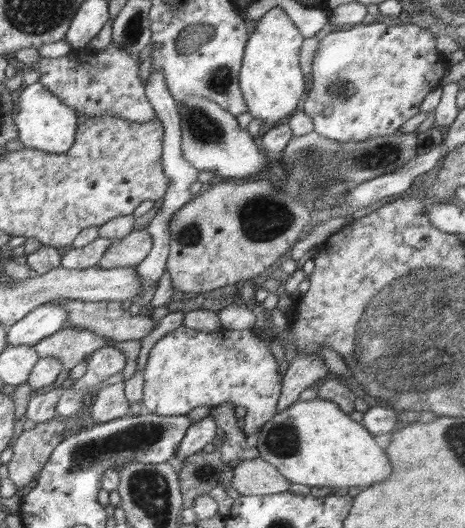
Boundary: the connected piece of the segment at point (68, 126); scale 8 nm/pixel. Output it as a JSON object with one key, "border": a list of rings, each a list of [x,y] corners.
{"border":[[[32,83],[20,93],[20,102],[16,115],[16,126],[19,131],[19,139],[26,148],[41,149],[53,154],[61,154],[68,151],[74,143],[76,133],[76,109],[62,101],[61,97],[54,96],[42,83]]]}

